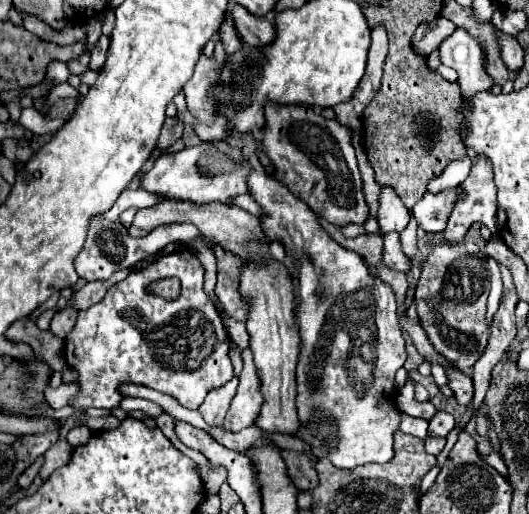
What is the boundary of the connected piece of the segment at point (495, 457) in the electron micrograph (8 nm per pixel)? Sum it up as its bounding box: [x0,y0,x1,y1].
[483,452,509,478]

